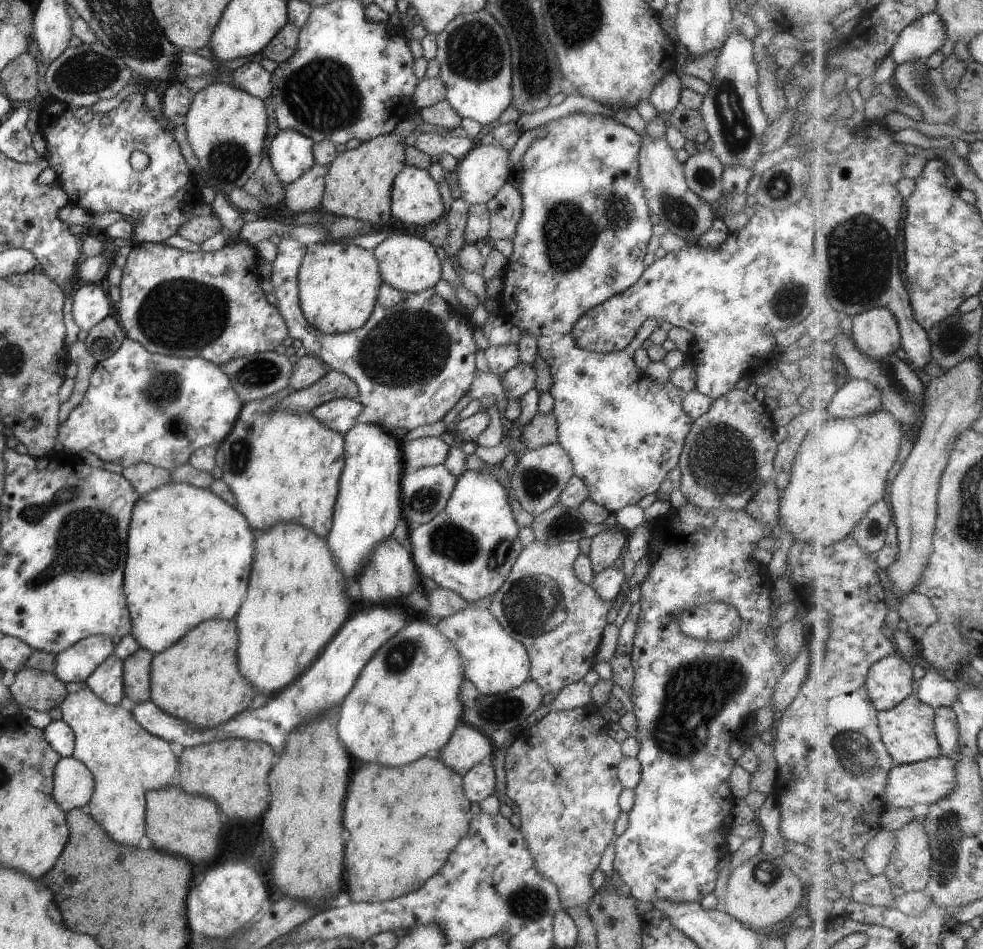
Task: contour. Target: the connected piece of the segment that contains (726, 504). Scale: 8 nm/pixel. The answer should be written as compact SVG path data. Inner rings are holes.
M733 389L710 402L705 414L693 419L689 432L685 435L678 466L681 478L678 490L687 503L711 510L739 510L755 494L755 491L774 476L773 461L779 449L780 431L775 428L770 411L753 395Z

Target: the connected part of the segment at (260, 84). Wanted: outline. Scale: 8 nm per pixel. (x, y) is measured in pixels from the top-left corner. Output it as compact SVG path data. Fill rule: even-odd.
M245 63L230 72L231 85L262 101L270 96L272 80L259 63Z

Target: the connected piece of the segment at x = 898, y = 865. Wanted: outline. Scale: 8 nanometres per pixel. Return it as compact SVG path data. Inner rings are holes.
M915 820L896 832L896 846L883 876L906 892L924 891L933 864L930 838L922 820Z

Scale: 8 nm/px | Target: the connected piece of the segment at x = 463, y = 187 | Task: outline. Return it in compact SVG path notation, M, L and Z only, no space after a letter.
M496 142L473 147L455 168L460 197L469 206L486 203L509 179L508 150Z

